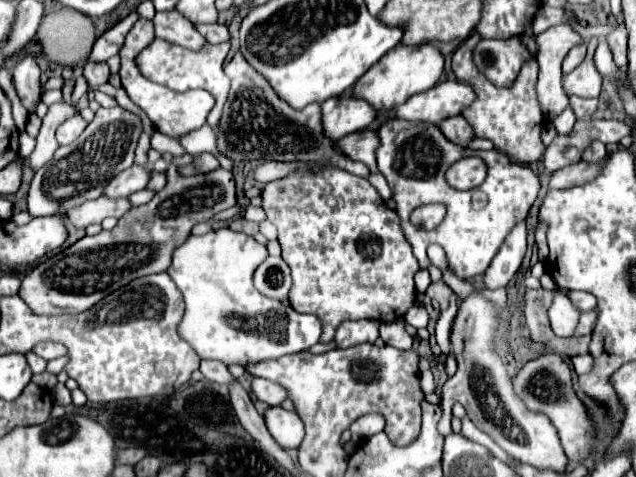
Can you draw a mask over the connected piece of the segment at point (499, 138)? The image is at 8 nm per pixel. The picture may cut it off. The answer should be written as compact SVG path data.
M472 34L452 56L452 70L460 82L468 82L474 92L476 100L470 108L464 110L464 118L472 122L472 128L478 138L490 138L494 146L504 152L506 156L514 158L520 164L530 164L536 162L544 154L544 144L540 140L542 132L542 110L540 108L526 108L526 100L522 100L522 78L516 80L512 88L496 88L494 84L488 84L480 72L476 72L476 66L472 64L470 52L476 46L480 36Z

